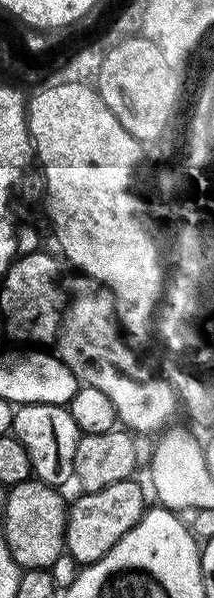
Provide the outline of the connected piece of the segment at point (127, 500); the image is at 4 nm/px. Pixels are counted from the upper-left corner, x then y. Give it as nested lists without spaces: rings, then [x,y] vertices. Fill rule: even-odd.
[[[135,479],[112,483],[101,491],[80,492],[78,496],[75,502],[72,500],[67,506],[67,526],[63,531],[63,543],[66,556],[71,556],[79,567],[100,561],[139,522],[149,505],[143,498],[142,487]]]

